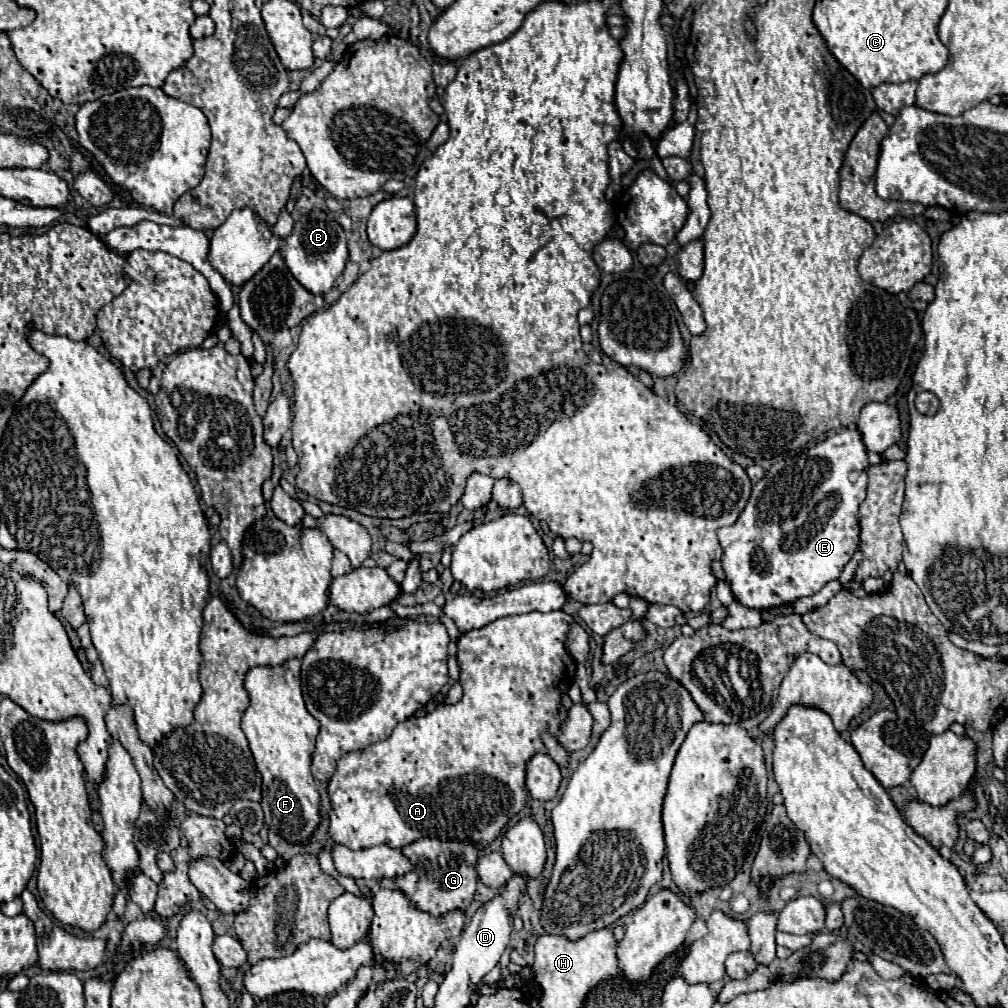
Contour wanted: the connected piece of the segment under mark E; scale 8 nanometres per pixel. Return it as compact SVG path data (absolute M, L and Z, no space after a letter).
M841 430L837 432L835 436L819 442L817 446L797 454L797 456L791 456L791 458L785 458L777 464L773 464L767 474L757 482L753 484L753 490L751 490L751 498L745 506L745 510L741 512L741 516L737 518L735 524L731 526L725 526L721 530L717 530L719 534L719 542L723 546L723 570L727 574L727 582L735 594L735 600L749 606L749 608L757 608L757 610L767 610L767 608L773 608L773 606L783 606L783 604L793 604L797 598L801 596L811 596L815 592L819 592L827 582L831 580L837 580L843 566L853 558L857 546L859 546L859 522L857 522L857 512L859 512L859 504L865 500L865 490L867 490L867 450L865 450L865 444L863 444L863 438L861 438L861 432L859 430Z

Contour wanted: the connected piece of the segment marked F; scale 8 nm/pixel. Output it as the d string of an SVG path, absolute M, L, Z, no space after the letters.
M291 660L289 664L285 662L275 668L255 666L247 672L245 688L251 704L243 714L241 728L263 778L261 806L265 812L265 824L289 844L307 844L321 824L321 796L311 774L311 754L315 750L319 722L305 708L299 678L301 664L297 662L299 660Z

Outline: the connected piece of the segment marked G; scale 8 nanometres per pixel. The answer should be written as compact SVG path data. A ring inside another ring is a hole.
M421 838L403 848L407 858L419 858L419 868L405 876L395 878L401 892L421 910L429 912L431 916L441 916L449 910L461 908L465 910L475 894L477 884L477 854L479 850L471 842L457 842L457 840L433 840Z

